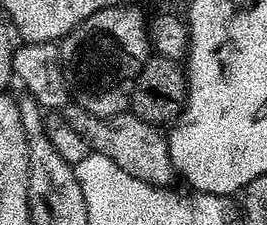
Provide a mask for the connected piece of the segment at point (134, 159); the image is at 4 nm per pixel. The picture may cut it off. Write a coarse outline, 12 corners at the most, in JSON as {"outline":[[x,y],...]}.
{"outline":[[133,112],[62,116],[97,154],[156,187],[175,179],[169,140]]}

